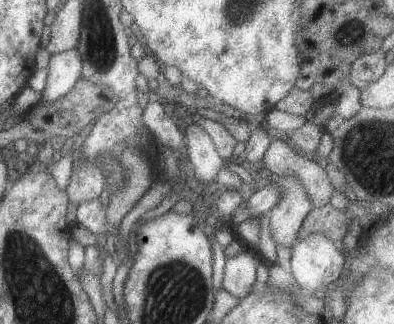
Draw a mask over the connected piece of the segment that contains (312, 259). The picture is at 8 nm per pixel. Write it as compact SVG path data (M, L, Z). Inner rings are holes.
M311 234L291 247L291 270L304 292L333 284L343 271L345 255L323 234Z

